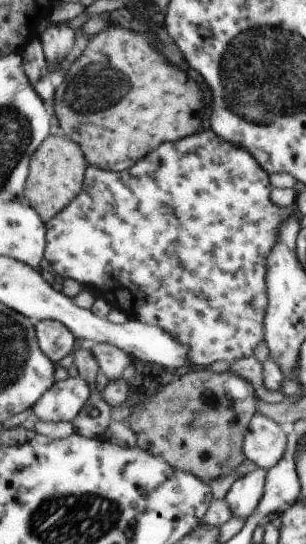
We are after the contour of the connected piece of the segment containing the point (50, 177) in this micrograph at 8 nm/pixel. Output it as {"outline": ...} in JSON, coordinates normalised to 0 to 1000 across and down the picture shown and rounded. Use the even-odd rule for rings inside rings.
{"outline":[[[199,241],[176,243],[101,289],[98,331],[85,342],[85,362],[105,384],[160,412],[203,392],[255,360],[281,338],[281,313],[291,309],[281,285],[239,256]]]}

